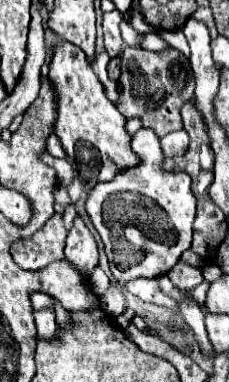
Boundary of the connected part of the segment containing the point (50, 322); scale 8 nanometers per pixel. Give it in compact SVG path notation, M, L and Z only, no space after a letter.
M43 310L43 312L35 312L35 324L37 324L37 332L39 332L39 340L45 342L57 342L57 322L55 322L55 312L53 310Z

